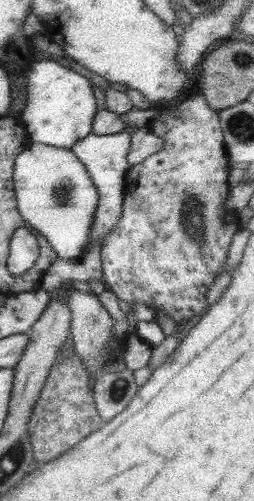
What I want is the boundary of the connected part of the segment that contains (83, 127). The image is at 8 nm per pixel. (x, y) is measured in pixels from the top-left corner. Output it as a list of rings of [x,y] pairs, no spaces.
[[[52,59],[32,61],[26,70],[28,100],[20,121],[31,142],[69,149],[92,131],[98,108],[92,83],[85,76],[60,65]]]

